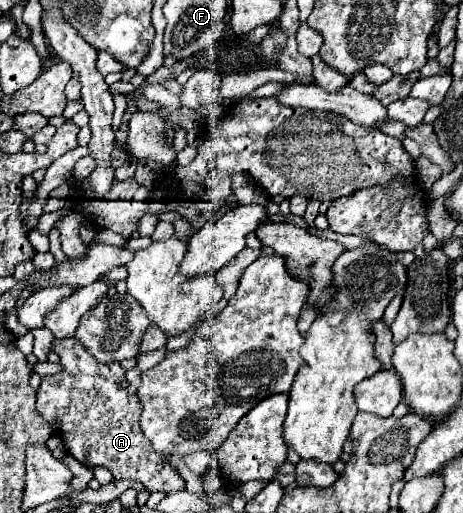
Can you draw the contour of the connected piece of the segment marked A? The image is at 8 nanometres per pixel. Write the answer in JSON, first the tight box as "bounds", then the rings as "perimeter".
{"bounds":[36,338,184,494],"perimeter":[[[76,338],[54,340],[52,350],[60,356],[62,370],[58,374],[42,378],[42,384],[36,390],[36,410],[42,414],[42,418],[48,424],[54,426],[58,424],[60,438],[68,454],[74,456],[88,470],[94,470],[96,466],[104,466],[112,472],[114,480],[136,480],[144,484],[150,492],[172,494],[184,490],[184,480],[166,462],[166,456],[152,448],[152,444],[146,440],[146,436],[140,430],[140,414],[142,414],[140,398],[136,394],[128,394],[126,388],[120,388],[120,382],[124,380],[124,368],[118,362],[100,364]]]}

